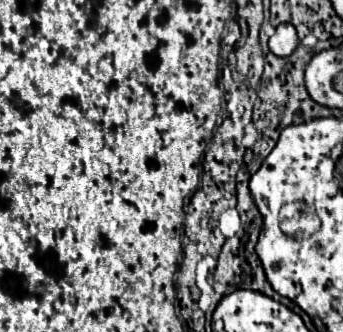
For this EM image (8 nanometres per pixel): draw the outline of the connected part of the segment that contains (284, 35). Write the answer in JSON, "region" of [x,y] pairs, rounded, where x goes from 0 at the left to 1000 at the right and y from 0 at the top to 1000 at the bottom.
{"region":[[[851,72],[805,78],[799,102],[781,120],[781,139],[805,169],[845,169],[857,145],[869,139],[869,108],[863,108],[857,78]]]}

